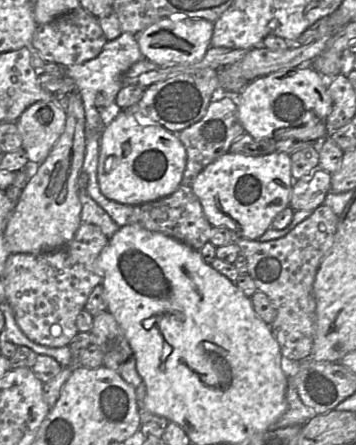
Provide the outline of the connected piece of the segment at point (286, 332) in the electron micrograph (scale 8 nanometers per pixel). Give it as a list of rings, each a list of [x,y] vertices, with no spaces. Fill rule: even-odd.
[[[322,204],[279,239],[261,242],[238,237],[235,241],[240,253],[247,259],[248,274],[257,289],[269,297],[276,309],[277,314],[270,328],[282,356],[292,361],[310,359],[316,333],[313,284],[322,260],[334,244],[338,217],[329,206]]]

